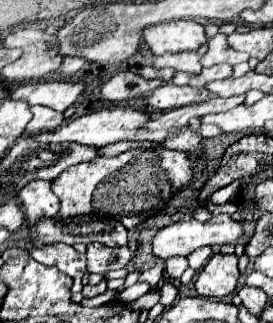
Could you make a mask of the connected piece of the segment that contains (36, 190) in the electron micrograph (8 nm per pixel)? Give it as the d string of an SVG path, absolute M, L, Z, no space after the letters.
M34 180L26 184L20 190L20 200L30 226L36 224L38 216L56 216L60 208L60 200L52 192L52 184L46 180Z

